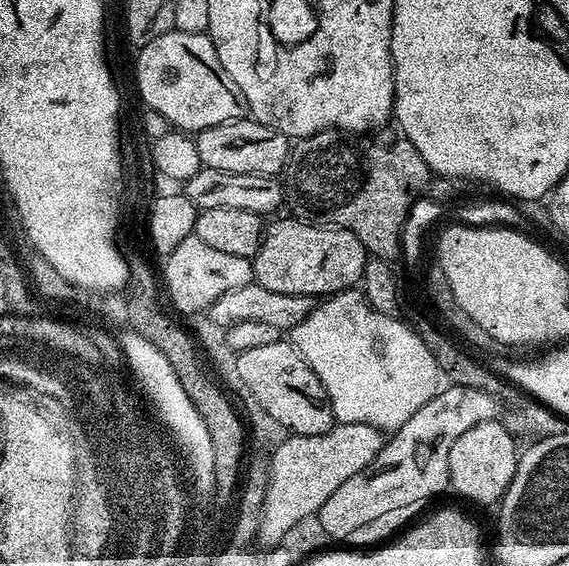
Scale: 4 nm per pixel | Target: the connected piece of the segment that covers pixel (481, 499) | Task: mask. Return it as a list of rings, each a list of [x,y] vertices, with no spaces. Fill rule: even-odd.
[[[500,420],[475,423],[471,431],[463,431],[463,435],[459,435],[459,439],[455,439],[455,444],[451,446],[449,456],[449,484],[452,492],[477,505],[496,506],[517,470],[519,448],[513,441],[516,440],[508,424]]]

